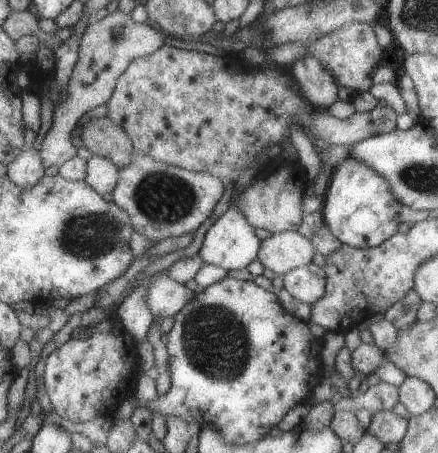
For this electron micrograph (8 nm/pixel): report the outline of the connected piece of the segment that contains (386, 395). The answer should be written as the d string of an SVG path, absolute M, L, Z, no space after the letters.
M379 381L371 385L356 397L347 397L335 401L335 409L343 408L349 412L355 412L359 408L367 408L370 413L384 410L392 410L393 405L399 402L398 387L391 386L385 382Z

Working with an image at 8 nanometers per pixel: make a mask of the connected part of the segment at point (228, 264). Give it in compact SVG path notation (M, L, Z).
M237 206L227 207L225 213L207 229L201 246L197 252L205 263L223 268L223 270L239 270L256 258L260 240L255 236L255 229L247 224L247 219L239 212Z

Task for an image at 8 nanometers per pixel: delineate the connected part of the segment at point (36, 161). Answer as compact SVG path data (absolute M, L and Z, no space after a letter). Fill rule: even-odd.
M25 145L23 152L15 156L15 160L6 166L9 180L19 188L31 188L43 176L43 166L39 153L30 145Z

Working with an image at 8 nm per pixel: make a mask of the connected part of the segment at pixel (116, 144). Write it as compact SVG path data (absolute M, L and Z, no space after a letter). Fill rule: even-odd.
M106 116L84 122L80 124L80 139L89 152L108 158L117 168L123 168L131 162L136 152L129 136L120 126L113 124Z

